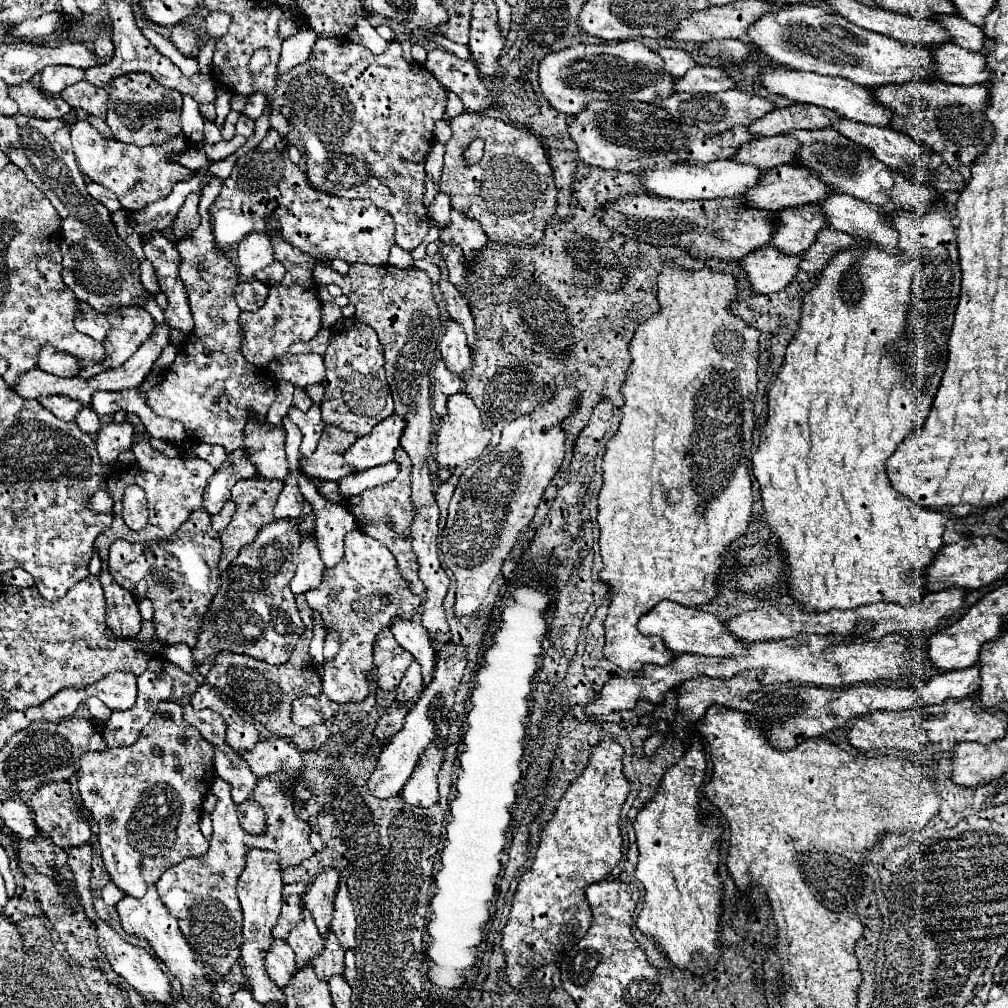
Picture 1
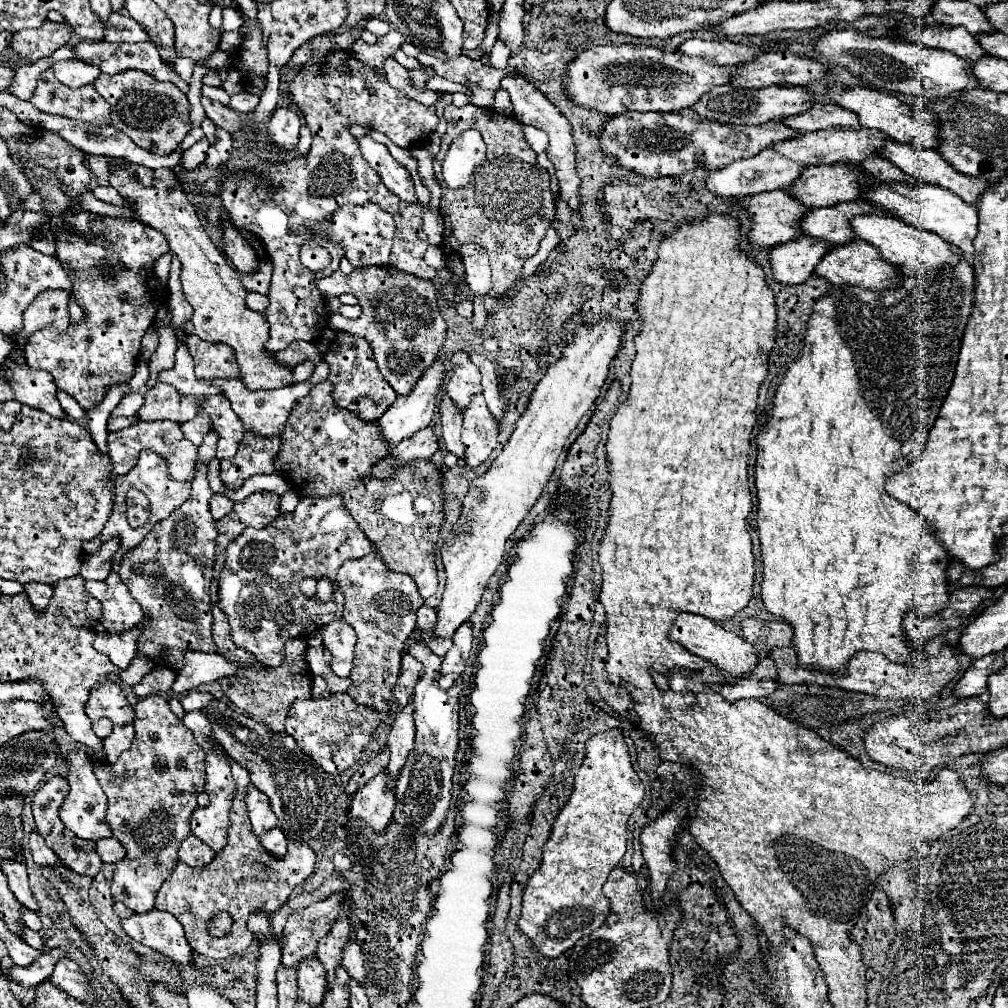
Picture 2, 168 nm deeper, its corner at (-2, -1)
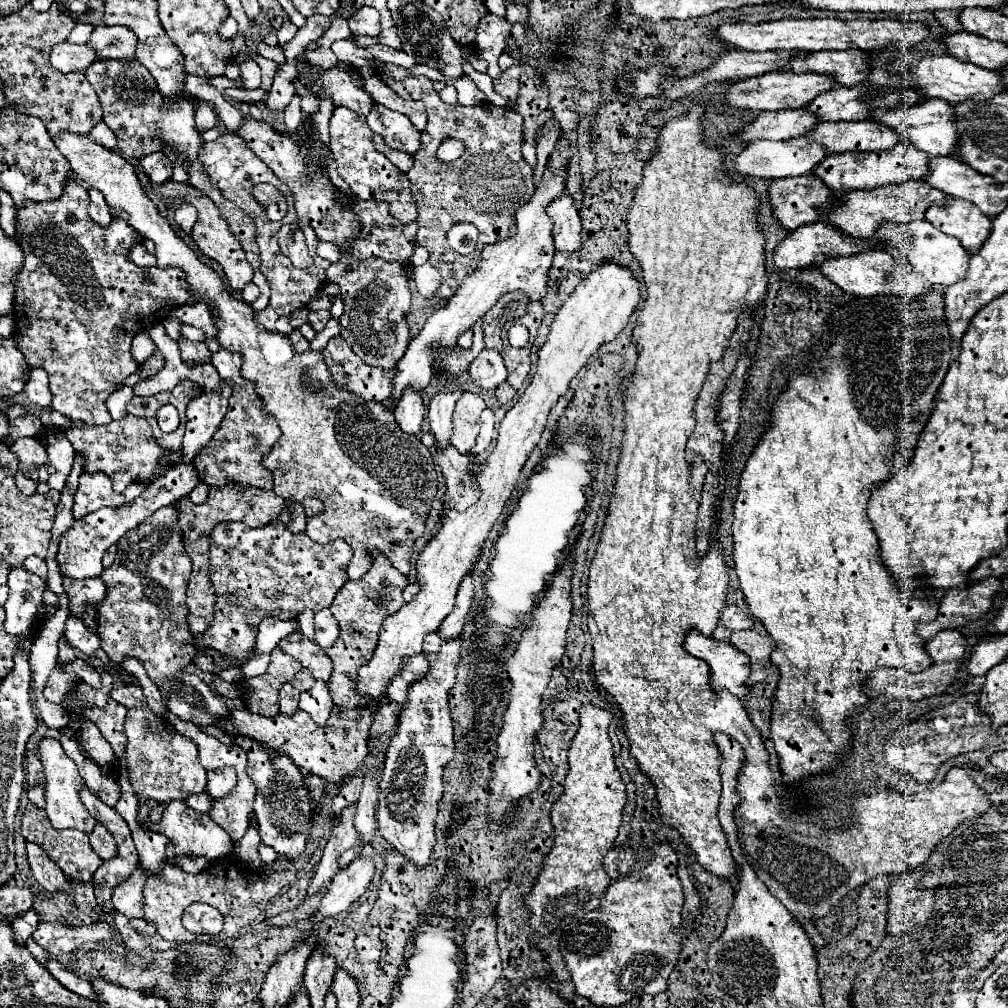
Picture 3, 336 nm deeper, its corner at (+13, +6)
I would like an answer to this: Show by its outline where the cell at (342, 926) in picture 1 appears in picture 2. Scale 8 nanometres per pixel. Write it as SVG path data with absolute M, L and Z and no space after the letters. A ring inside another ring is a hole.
M347 940L347 948L343 948L343 960L341 960L343 968L349 972L351 978L365 982L365 966L363 966L363 954L361 954L361 946L357 940Z

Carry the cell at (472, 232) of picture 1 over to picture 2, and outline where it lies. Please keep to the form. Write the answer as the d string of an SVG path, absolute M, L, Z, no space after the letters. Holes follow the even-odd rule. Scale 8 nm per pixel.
M467 242L459 246L459 254L463 258L465 270L467 270L467 286L473 292L473 326L475 330L483 330L487 310L485 310L485 296L489 296L491 290L491 266L487 250L475 242Z

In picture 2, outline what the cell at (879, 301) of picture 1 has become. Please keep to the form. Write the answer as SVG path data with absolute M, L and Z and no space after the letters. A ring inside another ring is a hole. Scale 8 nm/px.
M963 254L963 260L959 260L959 264L951 268L951 272L943 272L937 278L917 278L917 276L903 274L899 284L891 290L875 292L875 290L867 290L859 286L837 286L837 288L831 288L831 294L819 298L807 320L807 332L803 338L805 346L799 358L785 372L783 382L777 386L773 414L769 422L763 426L763 430L757 434L755 484L757 484L757 500L759 500L757 530L759 530L761 554L763 554L761 598L769 612L785 618L793 626L795 630L793 644L795 644L801 666L843 670L847 660L859 650L881 652L889 660L899 664L915 662L917 654L911 648L907 648L905 636L901 632L903 616L909 610L915 610L919 616L933 616L935 612L947 606L947 598L949 598L949 588L945 580L947 578L945 570L949 564L947 550L943 548L941 540L935 536L933 528L929 528L927 522L913 508L899 504L899 500L895 500L893 496L885 492L885 482L893 472L897 472L899 468L907 466L913 460L915 448L925 446L929 438L929 430L951 386L961 336L973 306L973 266L967 258L969 256ZM879 310L887 310L887 312L879 312ZM887 526L889 526L889 542L887 542ZM887 544L891 544L893 548L887 550Z

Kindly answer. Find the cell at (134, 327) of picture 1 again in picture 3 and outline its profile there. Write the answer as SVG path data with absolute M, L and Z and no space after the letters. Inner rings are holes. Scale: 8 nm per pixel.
M72 177L68 181L64 181L64 193L56 201L42 201L42 203L24 201L24 205L16 211L16 221L18 221L18 229L22 233L22 237L18 239L18 245L24 251L24 265L14 277L14 297L16 297L16 301L14 301L14 321L16 321L14 341L16 341L16 347L20 349L24 359L30 363L30 367L40 365L48 371L52 409L60 411L64 417L68 417L72 421L84 421L86 425L106 425L108 421L112 421L108 409L104 409L104 401L108 399L108 393L114 393L126 377L130 377L132 373L136 373L136 369L140 369L140 365L134 361L134 357L130 353L130 343L132 343L134 335L160 323L160 315L162 315L162 319L166 319L174 307L195 303L195 299L188 292L188 281L184 281L184 271L182 269L160 269L160 267L144 267L142 269L142 267L134 265L130 261L130 257L126 255L128 249L134 243L138 243L134 239L134 229L128 223L124 223L124 219L114 219L108 229L94 225L92 219L88 217L88 191L80 183L76 183Z

